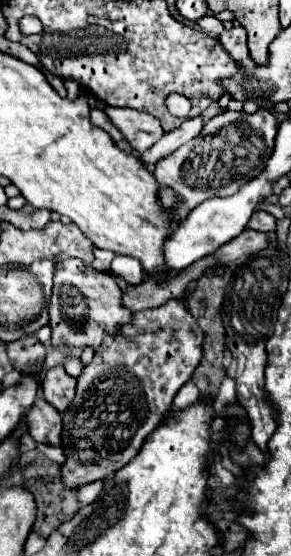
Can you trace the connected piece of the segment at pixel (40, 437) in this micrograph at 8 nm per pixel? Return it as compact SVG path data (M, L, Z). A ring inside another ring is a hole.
M38 398L30 412L26 414L28 422L28 434L38 442L46 446L62 448L62 416L42 398Z

